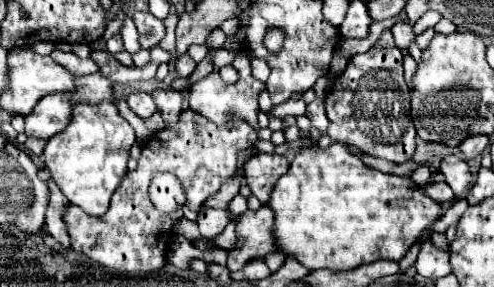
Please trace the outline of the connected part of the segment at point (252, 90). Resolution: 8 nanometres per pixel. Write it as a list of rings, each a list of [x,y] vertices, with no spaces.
[[[236,55],[234,69],[240,73],[240,79],[234,85],[224,83],[216,71],[210,73],[208,77],[196,81],[188,91],[188,105],[192,111],[204,115],[206,119],[214,121],[216,125],[226,125],[230,121],[230,115],[236,115],[250,125],[256,125],[258,123],[258,119],[256,119],[256,115],[258,115],[258,93],[264,89],[264,83],[252,77],[248,55]]]

